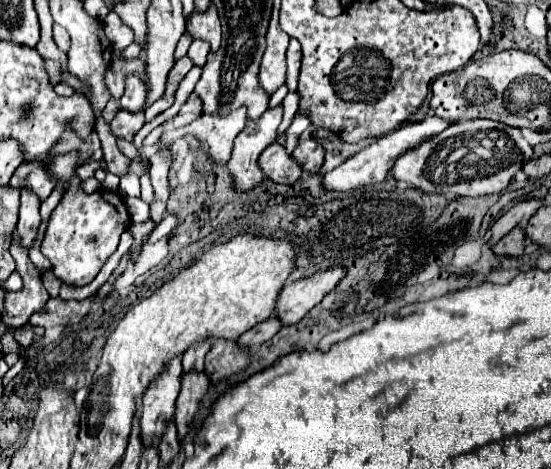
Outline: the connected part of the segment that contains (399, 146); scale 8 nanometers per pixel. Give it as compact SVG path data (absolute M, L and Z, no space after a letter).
M432 116L432 118L424 118L422 122L410 122L410 124L404 124L402 128L394 130L392 134L386 134L378 140L374 140L374 144L370 144L368 148L364 148L362 152L350 156L344 164L340 164L338 168L334 168L332 172L328 172L324 178L322 178L322 186L324 190L334 190L334 192L350 192L350 190L356 190L358 186L370 186L370 184L380 184L384 182L388 170L390 170L390 162L406 152L408 148L414 148L418 146L418 142L442 132L450 122L442 122L440 118Z

